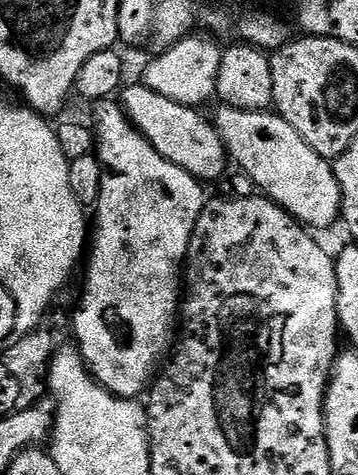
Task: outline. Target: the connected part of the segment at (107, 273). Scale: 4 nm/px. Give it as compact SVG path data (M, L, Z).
M98 101L93 104L93 107L92 132L96 140L96 154L99 161L102 162L103 169L98 201L92 208L92 230L88 235L88 258L85 260L85 263L87 262L86 284L82 287L82 311L74 315L74 335L78 338L76 343L82 352L82 360L90 368L90 374L93 375L95 381L104 389L111 391L113 395L119 395L122 399L133 399L141 396L141 391L143 390L143 394L151 386L160 364L171 354L172 344L176 339L176 324L180 319L180 276L184 271L183 260L190 248L192 229L196 229L196 221L207 205L208 195L202 192L203 184L199 180L189 175L184 169L172 165L172 161L168 161L160 153L156 153L154 146L134 128L134 124L117 102Z

